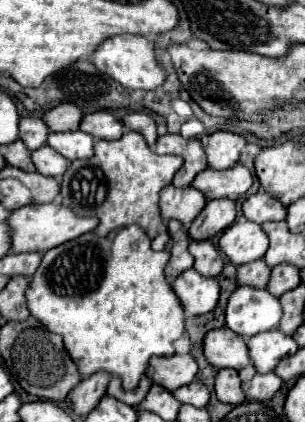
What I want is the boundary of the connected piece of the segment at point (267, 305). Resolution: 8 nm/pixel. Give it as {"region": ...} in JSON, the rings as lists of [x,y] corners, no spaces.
{"region":[[[238,286],[226,306],[226,326],[244,338],[278,328],[280,316],[282,308],[276,296],[248,286]]]}

